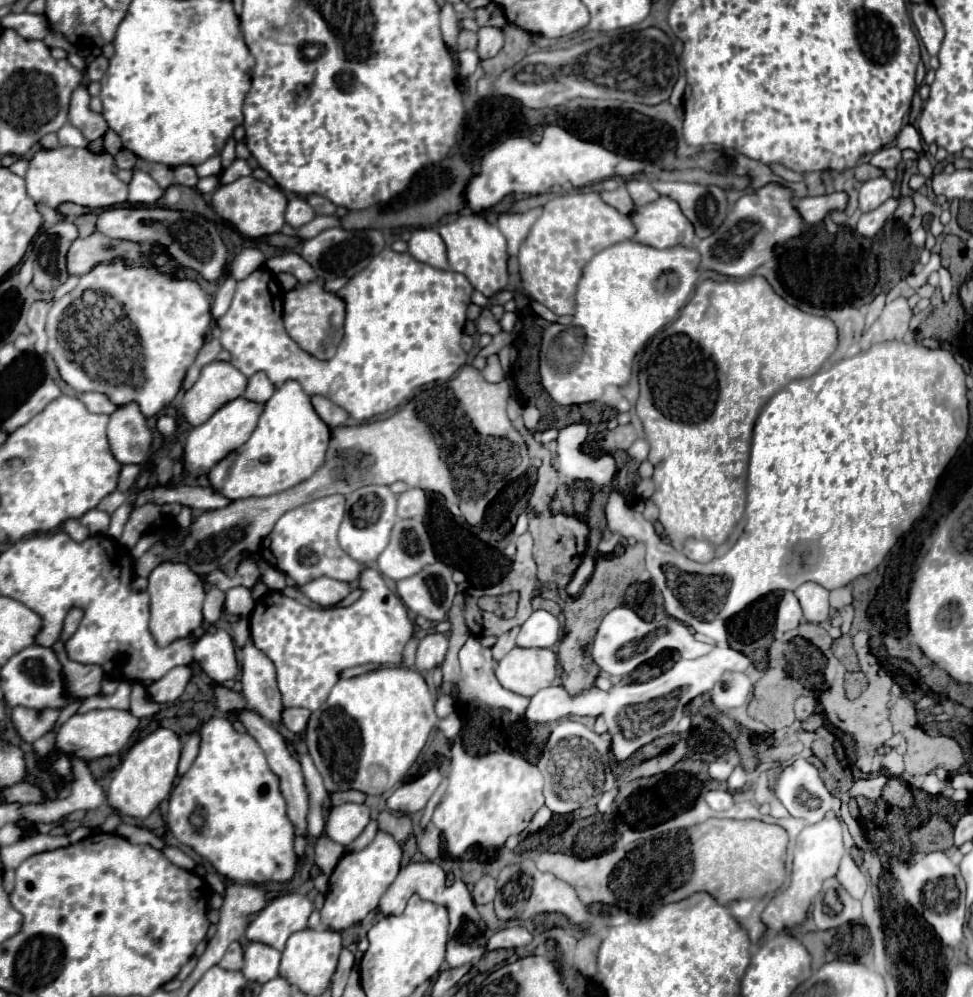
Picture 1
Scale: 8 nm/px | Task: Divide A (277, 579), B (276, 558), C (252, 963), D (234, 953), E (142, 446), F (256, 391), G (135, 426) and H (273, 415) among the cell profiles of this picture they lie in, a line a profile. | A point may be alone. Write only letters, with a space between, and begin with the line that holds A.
A
B
C
D
E G
F
H

